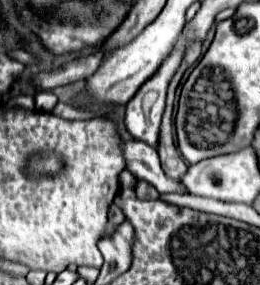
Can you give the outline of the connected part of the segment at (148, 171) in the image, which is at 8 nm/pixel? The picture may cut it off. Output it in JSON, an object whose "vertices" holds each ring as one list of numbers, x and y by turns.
{"vertices":[[118,139,118,141,120,141,122,155,126,159,126,169,134,177,146,179,160,193,186,193,184,185,180,185,164,175,158,153,150,145,144,145,138,141,124,141,124,139]]}

